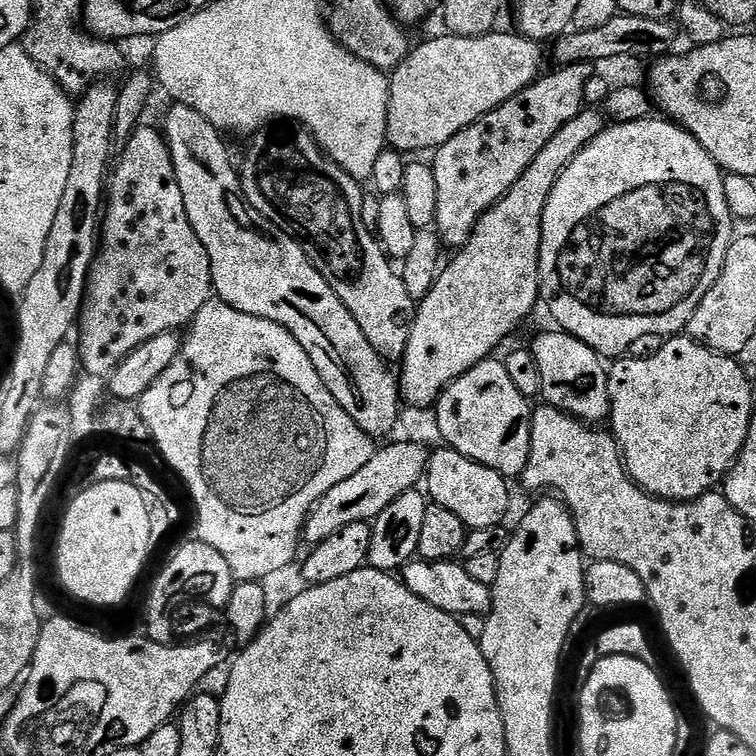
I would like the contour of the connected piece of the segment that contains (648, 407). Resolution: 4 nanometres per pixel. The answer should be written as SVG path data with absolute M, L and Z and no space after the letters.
M677 334L665 339L664 344L653 356L632 356L620 358L615 361L616 365L608 368L608 403L610 405L610 431L620 443L620 455L624 457L624 466L628 474L635 482L637 488L644 489L651 496L660 496L663 500L697 500L707 492L713 491L727 476L732 464L738 458L742 446L746 442L746 434L750 430L750 422L754 418L752 412L752 384L744 373L744 368L739 359L724 356L721 352L710 350L702 346L687 334Z

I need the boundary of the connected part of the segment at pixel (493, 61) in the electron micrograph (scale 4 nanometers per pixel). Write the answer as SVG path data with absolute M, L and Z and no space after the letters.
M493 30L485 36L443 34L413 47L408 57L390 72L390 106L388 107L388 144L401 154L424 152L442 147L454 134L478 122L490 110L502 106L522 90L540 79L544 68L545 45L538 40L512 32Z

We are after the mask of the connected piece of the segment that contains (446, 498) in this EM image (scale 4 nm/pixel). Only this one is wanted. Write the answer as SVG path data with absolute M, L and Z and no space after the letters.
M440 446L437 452L433 451L428 458L428 470L426 473L427 495L431 503L438 506L446 506L446 510L451 510L453 514L458 514L462 522L469 530L473 528L499 528L505 523L504 515L508 512L508 484L505 477L498 475L490 466L482 466L462 454L458 454L454 449L447 446Z

